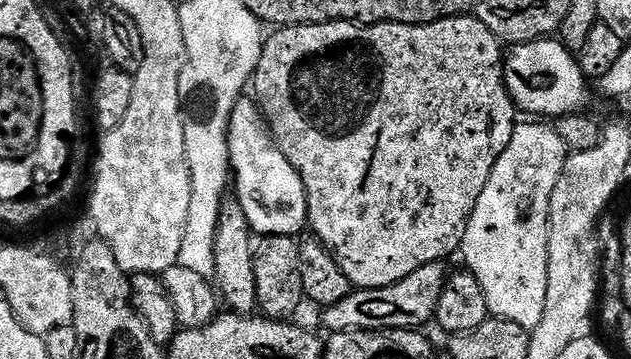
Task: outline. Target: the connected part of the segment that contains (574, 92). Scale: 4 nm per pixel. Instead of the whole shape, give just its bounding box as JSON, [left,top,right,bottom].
[504,40,589,116]

